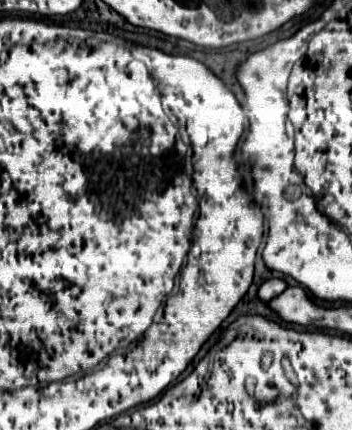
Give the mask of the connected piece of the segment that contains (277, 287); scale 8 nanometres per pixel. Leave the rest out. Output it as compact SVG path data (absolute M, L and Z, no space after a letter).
M269 279L269 281L265 281L261 287L259 287L259 291L257 291L257 295L259 295L259 299L261 301L271 301L273 297L277 297L279 293L283 293L287 289L287 283L283 281L283 279Z

